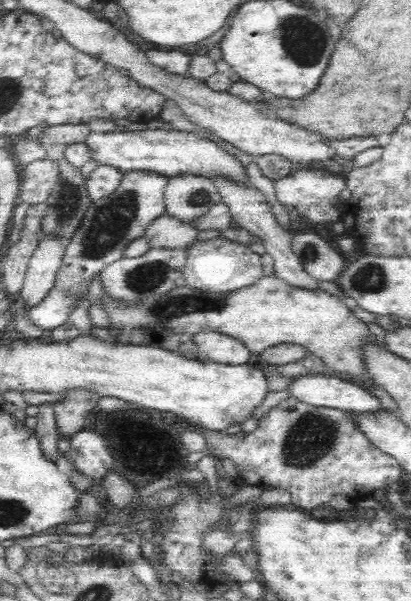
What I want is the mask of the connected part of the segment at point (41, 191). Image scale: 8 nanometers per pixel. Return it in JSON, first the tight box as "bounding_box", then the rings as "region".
{"bounding_box":[18,161,58,206],"region":[[[34,161],[21,174],[18,200],[31,206],[45,203],[58,181],[58,165],[54,161]]]}

